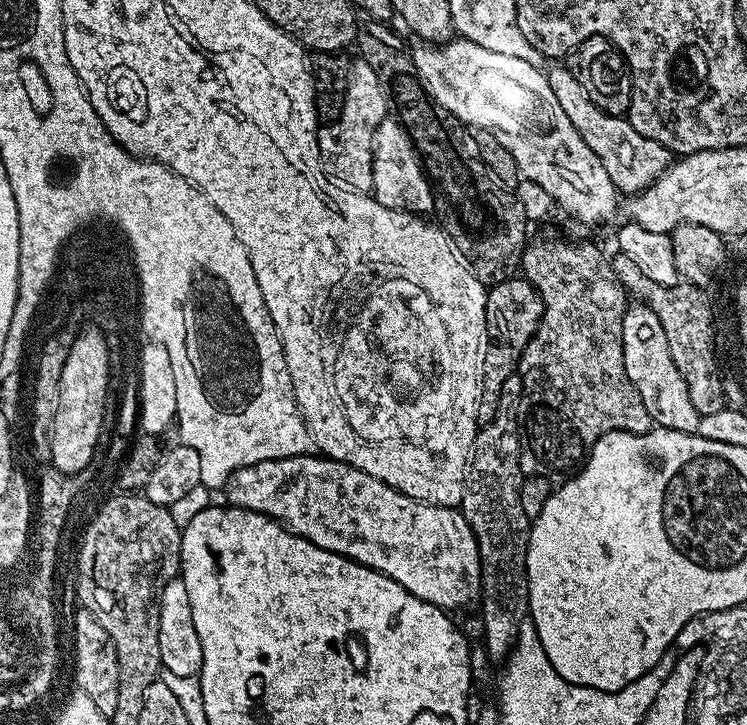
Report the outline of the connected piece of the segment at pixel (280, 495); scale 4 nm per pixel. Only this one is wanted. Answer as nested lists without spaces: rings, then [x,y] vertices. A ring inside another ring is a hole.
[[[323,454],[312,455],[287,456],[244,465],[232,473],[222,489],[223,495],[228,495],[227,503],[279,520],[289,532],[314,542],[314,546],[348,556],[375,572],[392,577],[425,604],[453,610],[481,599],[478,542],[460,508],[443,508],[415,500],[346,462],[329,460]]]

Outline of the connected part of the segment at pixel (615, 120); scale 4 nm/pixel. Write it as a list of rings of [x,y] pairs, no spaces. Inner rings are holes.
[[[567,66],[547,69],[546,75],[550,82],[550,90],[554,90],[554,98],[558,98],[558,106],[574,122],[574,130],[582,134],[582,142],[598,154],[598,162],[602,162],[602,167],[606,169],[606,174],[610,174],[610,182],[614,182],[617,193],[635,194],[644,191],[645,188],[657,180],[661,174],[673,163],[673,153],[667,148],[663,148],[658,142],[638,134],[634,126],[624,116],[611,116],[609,112],[604,112],[582,90],[582,85],[578,78]]]

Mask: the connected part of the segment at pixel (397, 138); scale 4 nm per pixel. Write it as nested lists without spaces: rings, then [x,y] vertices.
[[[389,118],[378,126],[374,146],[374,182],[371,195],[377,202],[399,212],[428,214],[434,208],[434,189],[425,173],[423,163],[416,154],[412,139],[399,119]]]

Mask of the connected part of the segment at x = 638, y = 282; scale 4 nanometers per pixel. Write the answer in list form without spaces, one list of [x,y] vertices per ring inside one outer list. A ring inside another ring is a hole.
[[[619,251],[611,257],[610,263],[618,282],[624,285],[631,295],[633,292],[636,295],[633,297],[637,301],[647,304],[654,310],[654,314],[658,314],[658,322],[662,322],[662,330],[666,332],[666,346],[670,346],[670,358],[674,358],[678,374],[686,378],[686,390],[690,390],[690,402],[694,402],[694,410],[698,410],[700,416],[718,414],[718,410],[725,407],[726,400],[724,400],[724,384],[716,373],[716,316],[712,313],[711,302],[708,301],[709,293],[705,289],[693,287],[685,282],[678,282],[672,288],[650,282],[650,278],[646,278],[638,270],[638,266],[634,266],[634,262],[630,262],[630,258],[626,258],[626,254]]]

